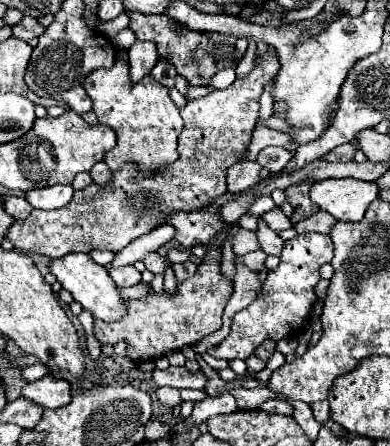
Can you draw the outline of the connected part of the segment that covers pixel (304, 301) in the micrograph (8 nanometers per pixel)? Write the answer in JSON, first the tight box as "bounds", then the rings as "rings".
{"bounds":[207,234,333,362],"rings":[[[299,234],[287,240],[281,252],[279,266],[269,272],[257,298],[245,310],[233,316],[229,336],[219,346],[209,348],[207,352],[213,358],[223,358],[227,362],[235,358],[247,360],[253,354],[253,350],[269,338],[277,342],[281,338],[299,336],[305,330],[313,312],[313,304],[317,300],[313,288],[319,282],[319,268],[325,262],[331,262],[331,258],[333,258],[333,242],[325,234]]]}

